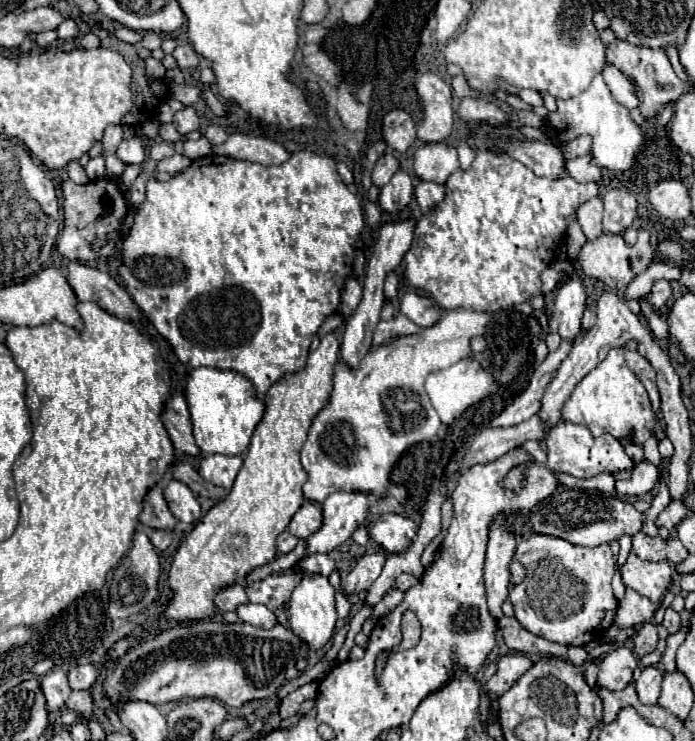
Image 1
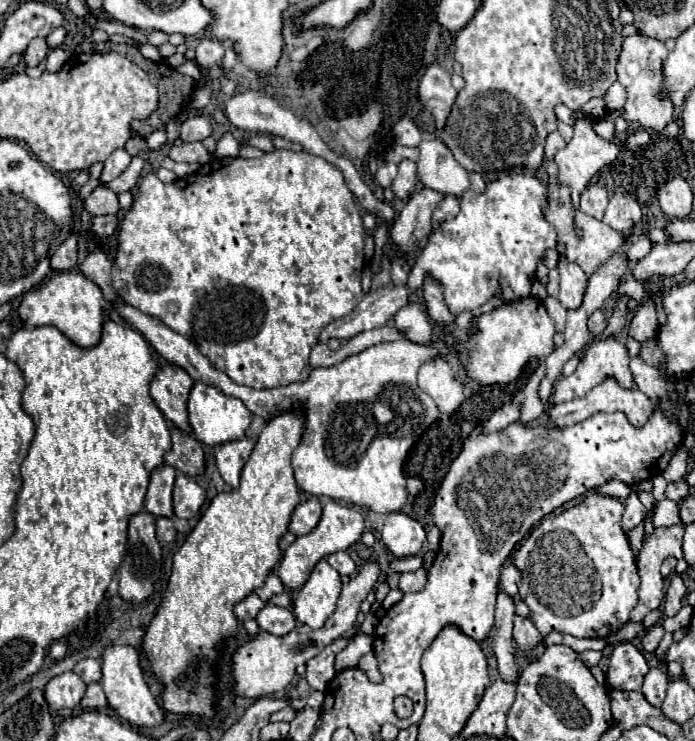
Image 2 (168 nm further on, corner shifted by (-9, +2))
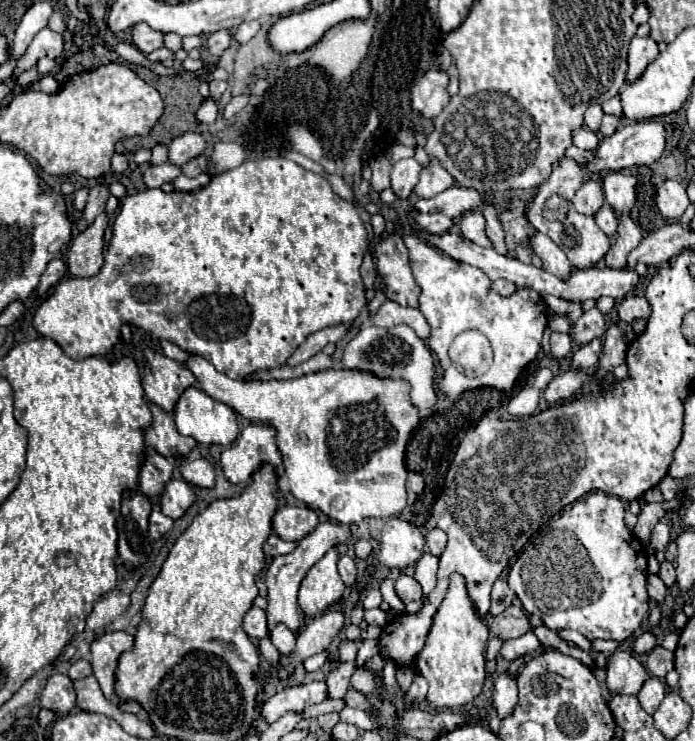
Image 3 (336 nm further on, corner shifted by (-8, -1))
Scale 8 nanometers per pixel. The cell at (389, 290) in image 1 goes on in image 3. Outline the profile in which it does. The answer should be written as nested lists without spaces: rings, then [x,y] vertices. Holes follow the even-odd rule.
[[[390,235],[386,239],[380,239],[374,245],[374,253],[376,269],[382,277],[386,297],[406,307],[418,307],[420,287],[412,275],[408,249],[402,237]]]

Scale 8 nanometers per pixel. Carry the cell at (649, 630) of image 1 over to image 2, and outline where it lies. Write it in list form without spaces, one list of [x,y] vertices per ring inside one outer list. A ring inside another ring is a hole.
[[[655,624],[653,628],[649,628],[649,630],[645,632],[643,640],[641,640],[643,650],[645,650],[645,652],[655,652],[655,648],[659,646],[663,634],[665,634],[665,630],[663,630],[663,626],[659,626],[659,624]]]

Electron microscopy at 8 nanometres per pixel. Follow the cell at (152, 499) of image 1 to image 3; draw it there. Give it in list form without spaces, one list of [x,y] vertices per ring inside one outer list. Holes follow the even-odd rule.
[[[152,447],[146,451],[146,459],[140,467],[140,493],[146,495],[154,505],[160,503],[160,495],[166,483],[172,479],[172,463],[158,455]]]

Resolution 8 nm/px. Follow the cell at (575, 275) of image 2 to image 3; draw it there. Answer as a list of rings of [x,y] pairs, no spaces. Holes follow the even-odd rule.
[[[536,233],[532,239],[532,249],[540,255],[540,259],[544,261],[544,271],[550,271],[552,275],[560,277],[560,279],[568,279],[572,273],[572,265],[566,257],[566,253],[546,235]]]

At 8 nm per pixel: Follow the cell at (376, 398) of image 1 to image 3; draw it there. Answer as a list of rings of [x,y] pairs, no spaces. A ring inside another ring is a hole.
[[[194,353],[188,355],[184,367],[194,373],[196,381],[210,397],[226,403],[252,423],[270,423],[276,429],[276,443],[290,481],[290,491],[298,501],[324,511],[332,521],[344,525],[358,523],[366,517],[388,519],[406,507],[404,483],[408,471],[404,465],[404,451],[420,423],[420,411],[408,399],[410,383],[406,379],[378,377],[372,371],[360,369],[326,369],[290,381],[234,381]]]

